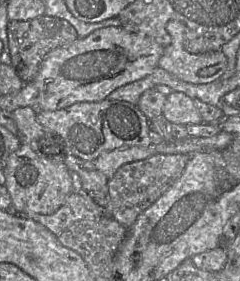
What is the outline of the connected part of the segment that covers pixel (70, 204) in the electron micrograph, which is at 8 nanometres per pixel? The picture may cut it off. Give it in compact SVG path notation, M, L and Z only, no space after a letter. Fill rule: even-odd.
M84 190L71 192L60 208L53 214L18 213L18 215L33 219L57 236L74 222L102 216L100 206Z

